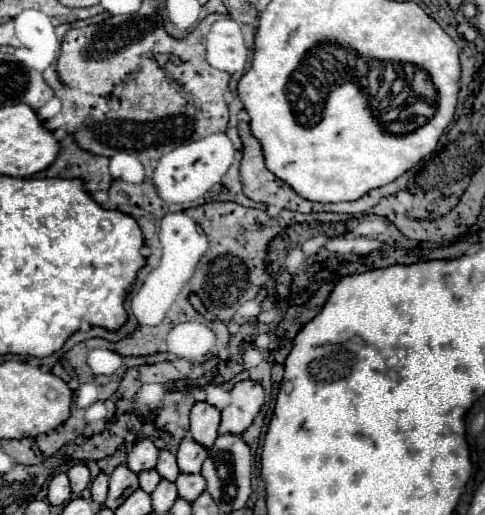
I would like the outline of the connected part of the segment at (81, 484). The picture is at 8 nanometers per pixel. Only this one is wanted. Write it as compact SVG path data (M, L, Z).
M75 464L67 470L67 476L69 476L69 482L71 482L71 490L75 494L79 494L81 490L87 488L87 484L91 482L91 474L89 474L89 468L85 464Z

